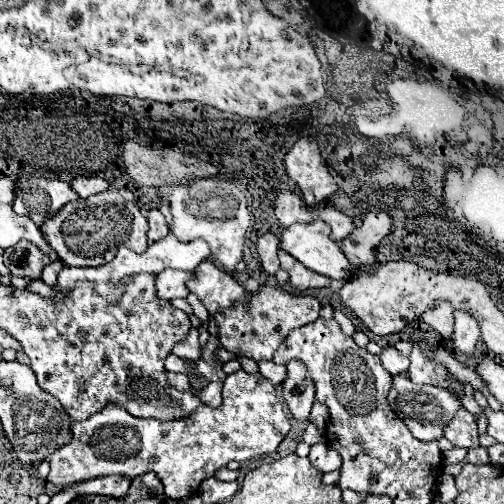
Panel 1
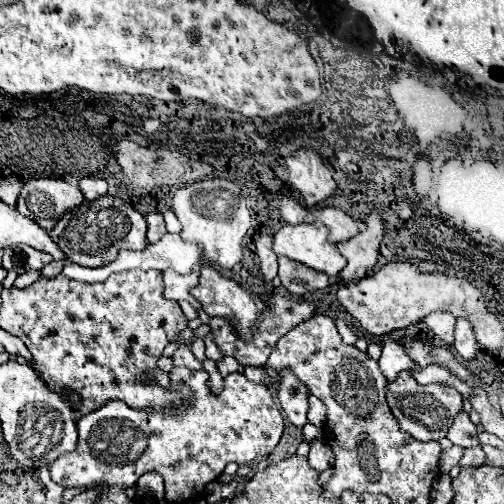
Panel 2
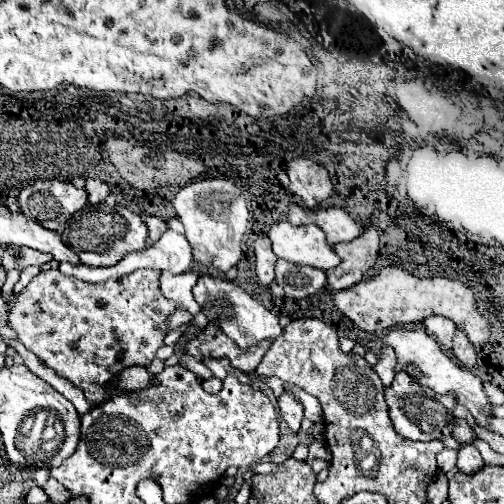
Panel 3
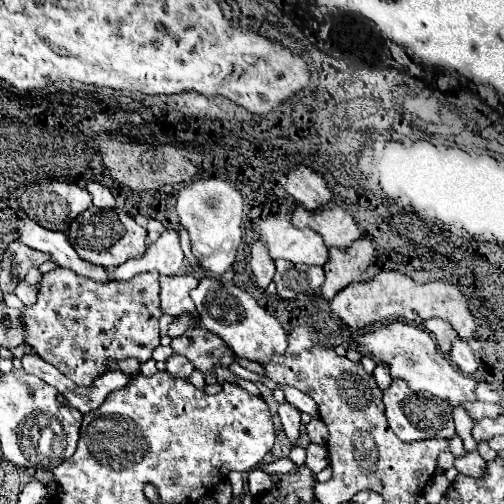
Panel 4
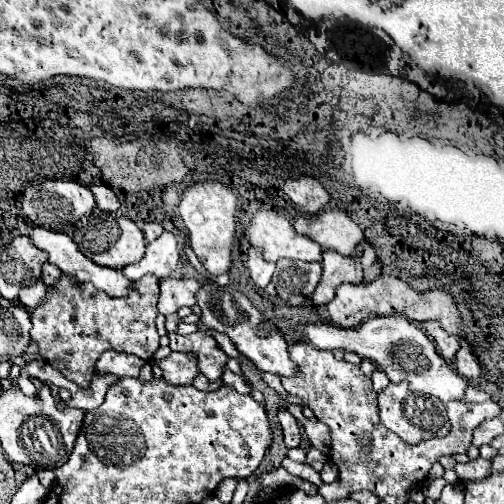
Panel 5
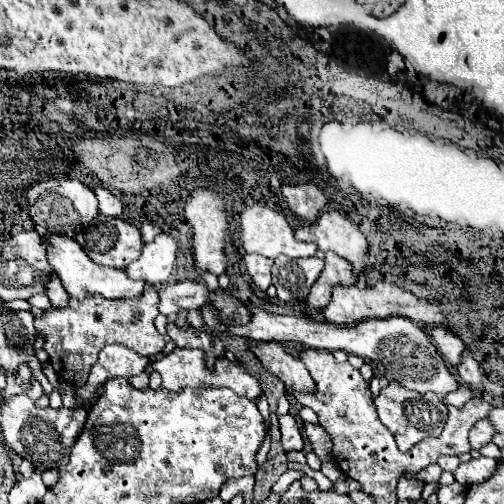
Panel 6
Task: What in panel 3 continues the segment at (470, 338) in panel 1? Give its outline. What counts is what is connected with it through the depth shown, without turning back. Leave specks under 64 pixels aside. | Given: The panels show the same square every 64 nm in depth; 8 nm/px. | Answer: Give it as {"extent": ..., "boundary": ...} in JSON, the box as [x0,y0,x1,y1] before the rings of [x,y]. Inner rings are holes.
{"extent":[452,330,476,370],"boundary":[[[456,330],[456,336],[454,336],[454,346],[452,346],[452,354],[454,358],[468,370],[472,370],[476,366],[476,352],[474,352],[474,346],[468,342],[466,334],[462,330]]]}

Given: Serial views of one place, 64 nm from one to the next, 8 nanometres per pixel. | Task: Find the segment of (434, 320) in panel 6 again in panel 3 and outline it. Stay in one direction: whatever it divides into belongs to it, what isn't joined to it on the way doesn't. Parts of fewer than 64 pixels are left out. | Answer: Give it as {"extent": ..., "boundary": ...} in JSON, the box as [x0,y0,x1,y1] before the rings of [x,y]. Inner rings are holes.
{"extent":[334,266,490,344],"boundary":[[[398,266],[382,268],[374,278],[362,280],[352,288],[336,292],[334,304],[346,318],[352,320],[356,328],[364,332],[376,332],[376,330],[386,330],[392,326],[414,324],[414,322],[422,322],[424,318],[432,314],[438,314],[438,316],[450,318],[458,328],[464,328],[472,344],[484,344],[488,342],[488,336],[490,336],[490,326],[478,314],[474,292],[466,284],[458,280],[440,278],[440,276],[422,280]]]}

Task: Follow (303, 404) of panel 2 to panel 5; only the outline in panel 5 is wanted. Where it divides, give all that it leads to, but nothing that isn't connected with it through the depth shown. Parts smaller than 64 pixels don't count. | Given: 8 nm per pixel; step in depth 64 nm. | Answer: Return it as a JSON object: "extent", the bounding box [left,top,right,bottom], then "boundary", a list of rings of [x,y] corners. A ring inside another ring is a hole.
{"extent":[278,410,300,448],"boundary":[[[278,410],[278,422],[282,424],[282,430],[284,430],[284,444],[288,448],[298,448],[300,446],[298,420],[288,410]]]}

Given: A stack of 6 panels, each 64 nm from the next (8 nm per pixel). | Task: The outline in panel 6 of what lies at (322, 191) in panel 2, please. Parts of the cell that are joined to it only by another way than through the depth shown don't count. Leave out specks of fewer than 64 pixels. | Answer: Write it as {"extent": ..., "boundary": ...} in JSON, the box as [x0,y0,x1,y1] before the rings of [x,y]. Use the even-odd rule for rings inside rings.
{"extent":[282,184,326,222],"boundary":[[[314,184],[300,186],[282,186],[282,194],[288,202],[288,208],[302,222],[314,222],[318,212],[326,204],[326,196]]]}

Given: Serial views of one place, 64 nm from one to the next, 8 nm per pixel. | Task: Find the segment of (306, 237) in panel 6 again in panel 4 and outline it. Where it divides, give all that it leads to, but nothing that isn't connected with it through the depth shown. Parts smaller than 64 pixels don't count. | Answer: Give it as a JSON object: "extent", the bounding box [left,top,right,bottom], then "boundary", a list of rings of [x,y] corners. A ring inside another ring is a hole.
{"extent":[292,206,362,250],"boundary":[[[298,206],[292,214],[292,224],[296,228],[312,228],[314,232],[318,232],[328,248],[344,250],[348,248],[348,244],[362,236],[352,216],[342,208],[324,208],[310,212]]]}

